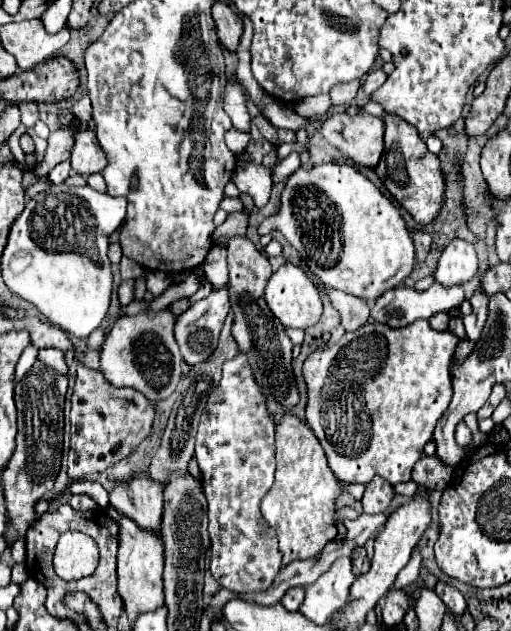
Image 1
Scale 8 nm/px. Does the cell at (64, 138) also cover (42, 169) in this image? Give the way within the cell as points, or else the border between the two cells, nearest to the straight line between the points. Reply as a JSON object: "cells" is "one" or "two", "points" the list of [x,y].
{"cells":"one","points":[[55,155]]}

